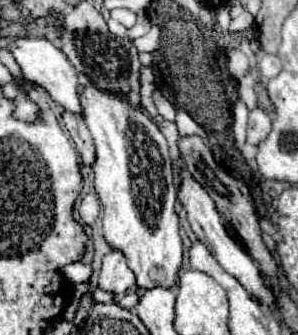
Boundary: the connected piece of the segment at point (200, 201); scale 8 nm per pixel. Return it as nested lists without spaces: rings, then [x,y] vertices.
[[[180,167],[180,169],[178,169],[178,177],[180,177],[178,201],[184,205],[184,209],[186,209],[186,213],[188,213],[188,221],[190,221],[190,225],[192,225],[192,231],[196,233],[196,237],[210,249],[210,253],[218,259],[218,263],[246,287],[246,291],[248,291],[252,297],[264,301],[268,307],[274,307],[274,295],[272,295],[272,291],[266,287],[266,283],[264,283],[264,279],[262,279],[262,275],[260,275],[260,271],[258,271],[258,265],[256,265],[256,263],[250,259],[250,255],[248,255],[246,251],[242,251],[242,247],[226,233],[226,227],[224,227],[224,223],[222,223],[222,217],[220,217],[220,213],[216,211],[214,201],[210,199],[210,195],[206,195],[204,187],[190,175],[190,171],[186,171],[186,167]]]

